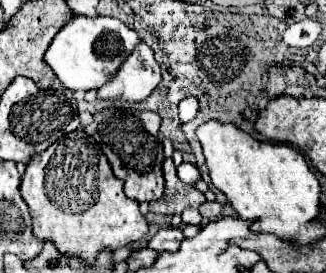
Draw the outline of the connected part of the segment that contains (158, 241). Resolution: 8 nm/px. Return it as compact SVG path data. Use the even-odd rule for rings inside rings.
M169 226L169 228L161 228L149 242L147 242L147 248L151 248L151 250L155 250L155 252L175 252L177 250L177 246L181 244L181 240L183 240L183 232L181 232L181 228L173 228L173 226Z

